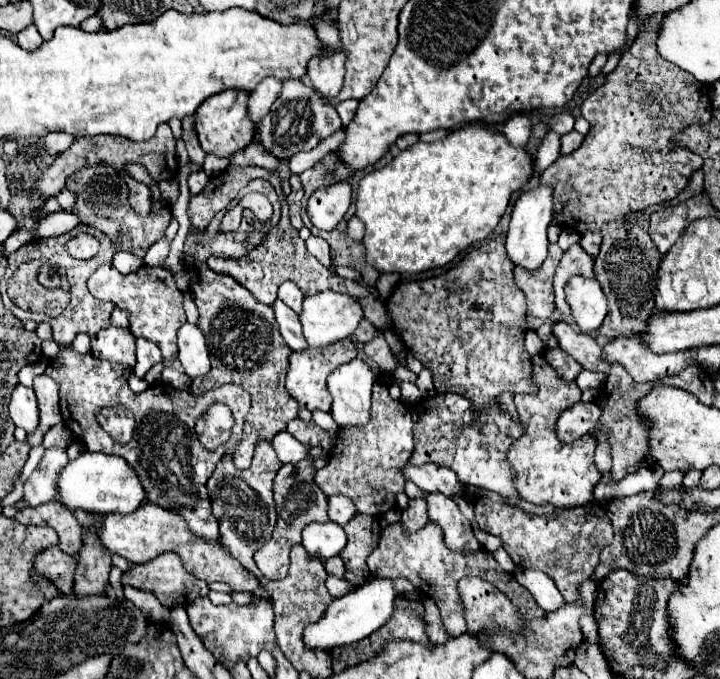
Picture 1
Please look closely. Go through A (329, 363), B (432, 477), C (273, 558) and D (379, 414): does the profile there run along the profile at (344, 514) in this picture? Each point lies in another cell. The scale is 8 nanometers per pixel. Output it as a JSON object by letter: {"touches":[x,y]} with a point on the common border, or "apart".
{"A":"apart","B":"apart","C":{"touches":[327,508]},"D":{"touches":[347,496]}}

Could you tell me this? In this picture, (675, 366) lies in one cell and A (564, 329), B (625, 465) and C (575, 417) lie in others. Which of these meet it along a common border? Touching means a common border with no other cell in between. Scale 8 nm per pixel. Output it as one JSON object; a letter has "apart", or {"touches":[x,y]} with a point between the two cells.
{"A":{"touches":[604,356]},"B":{"touches":[631,375]},"C":"apart"}

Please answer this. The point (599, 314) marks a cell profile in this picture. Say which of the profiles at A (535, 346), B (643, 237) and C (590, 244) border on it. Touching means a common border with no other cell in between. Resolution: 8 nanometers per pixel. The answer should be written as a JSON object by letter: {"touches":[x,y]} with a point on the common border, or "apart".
{"A":"apart","B":{"touches":[607,302]},"C":"apart"}

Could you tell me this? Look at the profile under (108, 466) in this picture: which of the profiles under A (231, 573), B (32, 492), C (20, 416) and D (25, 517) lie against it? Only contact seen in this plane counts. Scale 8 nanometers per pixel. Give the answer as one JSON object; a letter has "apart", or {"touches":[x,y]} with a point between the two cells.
{"A":{"touches":[125,513]},"B":{"touches":[57,479]},"C":"apart","D":{"touches":[65,506]}}

